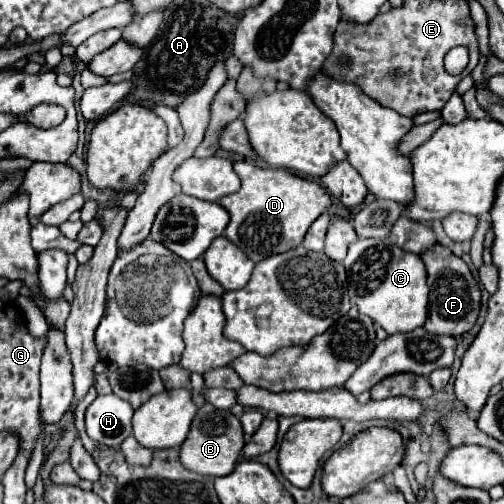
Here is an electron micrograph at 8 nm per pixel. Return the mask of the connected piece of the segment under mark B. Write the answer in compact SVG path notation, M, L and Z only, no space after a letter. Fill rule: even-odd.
M205 403L203 407L199 407L191 423L191 431L181 445L181 463L189 471L195 471L201 475L211 475L211 477L229 475L237 463L237 457L243 445L245 445L245 439L243 439L241 421L231 411L219 411L215 405Z

